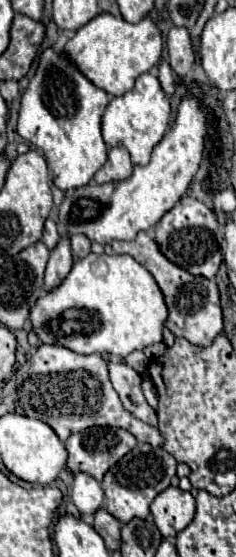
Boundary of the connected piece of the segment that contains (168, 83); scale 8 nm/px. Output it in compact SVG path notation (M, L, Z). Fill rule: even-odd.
M162 59L158 67L160 67L160 73L158 73L158 79L160 79L160 83L162 83L164 91L166 91L168 95L172 95L172 93L174 93L174 73L170 71L170 65L166 63L166 59Z

